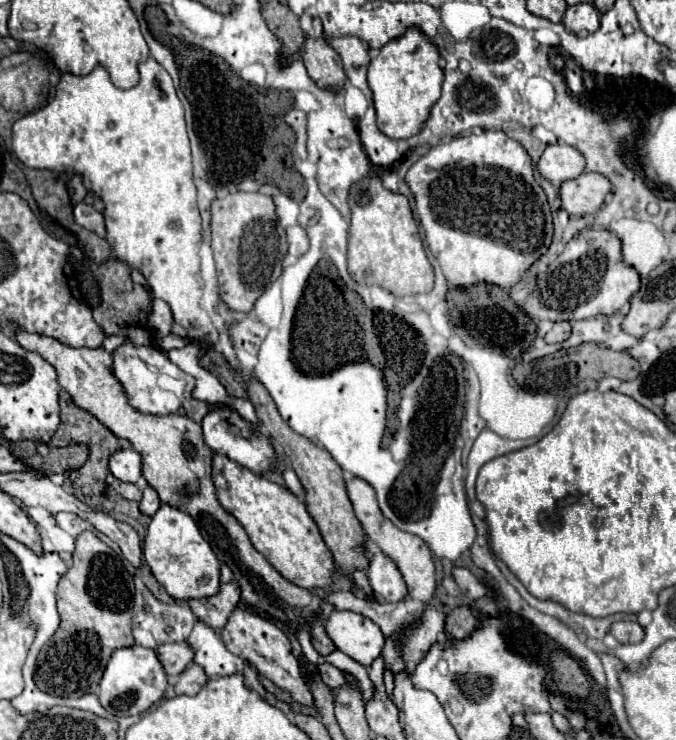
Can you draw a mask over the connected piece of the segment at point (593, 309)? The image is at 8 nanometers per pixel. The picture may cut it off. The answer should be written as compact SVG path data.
M582 230L548 266L548 286L540 286L540 280L536 278L536 288L528 294L528 300L520 304L520 310L536 322L610 316L620 310L638 288L638 272L622 262L620 240L608 230Z

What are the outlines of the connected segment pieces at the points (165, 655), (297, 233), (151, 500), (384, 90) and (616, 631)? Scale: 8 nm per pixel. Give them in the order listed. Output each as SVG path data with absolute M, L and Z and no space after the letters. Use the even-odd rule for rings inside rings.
M160 644L156 648L158 660L168 676L168 682L174 686L180 677L180 672L184 672L184 668L192 662L192 648L188 648L188 644Z
M292 226L286 228L288 234L288 254L292 256L302 256L308 250L308 234L302 226Z
M144 488L144 492L142 492L144 496L142 496L142 500L140 500L140 512L144 514L144 516L152 516L158 508L160 508L160 498L156 496L156 490L154 488Z
M408 32L400 40L388 42L380 48L378 56L368 66L368 86L374 96L376 124L388 138L402 140L418 134L430 116L432 106L440 98L444 72L438 66L440 52L420 36L420 32Z
M616 622L610 626L610 634L620 644L636 644L644 638L644 630L638 622Z

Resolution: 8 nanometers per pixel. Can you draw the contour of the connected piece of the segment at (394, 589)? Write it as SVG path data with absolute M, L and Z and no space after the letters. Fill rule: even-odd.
M376 552L372 556L368 580L372 584L372 590L382 596L384 602L400 602L408 596L408 588L400 572L396 572L396 564L392 564L392 560L388 560L388 556L382 552Z

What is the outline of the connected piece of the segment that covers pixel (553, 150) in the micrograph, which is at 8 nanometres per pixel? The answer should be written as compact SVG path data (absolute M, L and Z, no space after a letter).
M552 144L542 152L538 172L554 186L560 186L566 180L580 176L584 172L584 164L584 156L576 152L576 148L568 144Z

